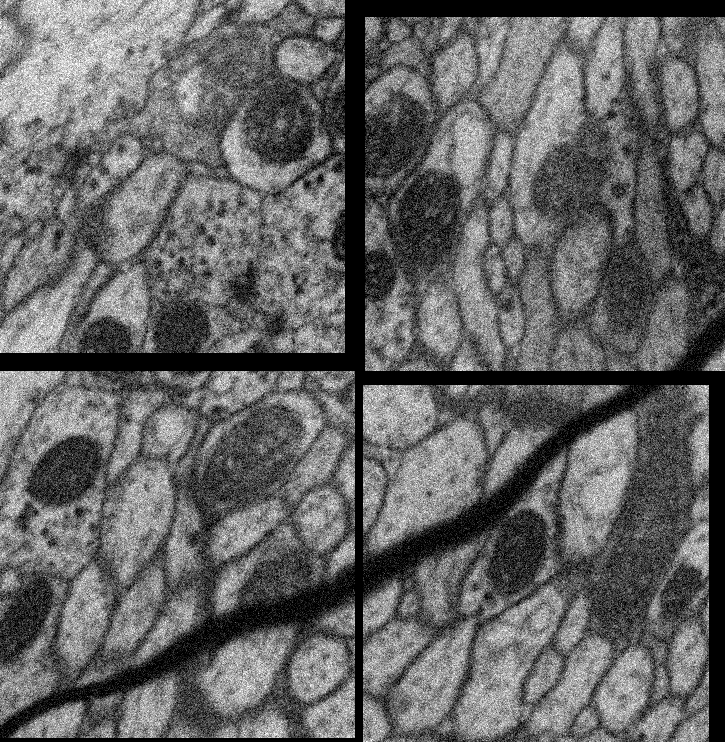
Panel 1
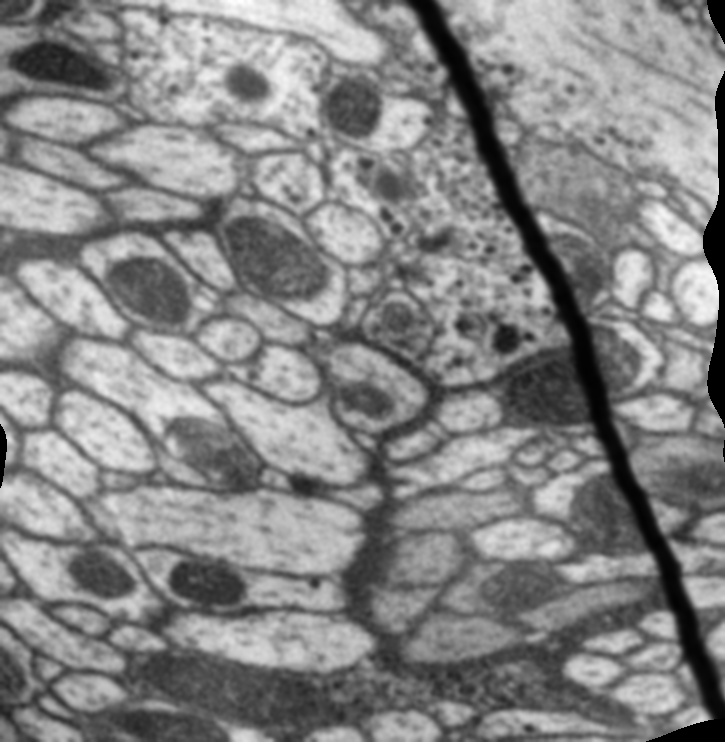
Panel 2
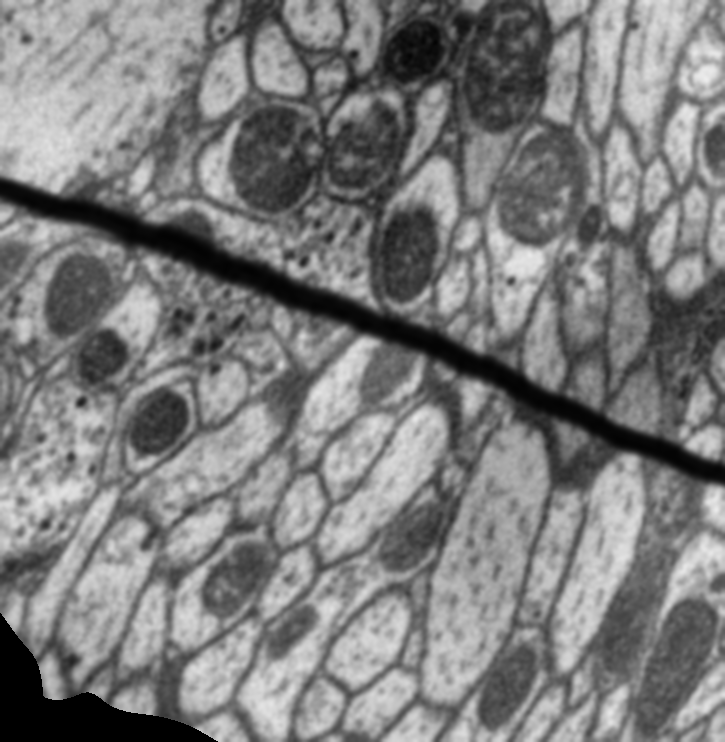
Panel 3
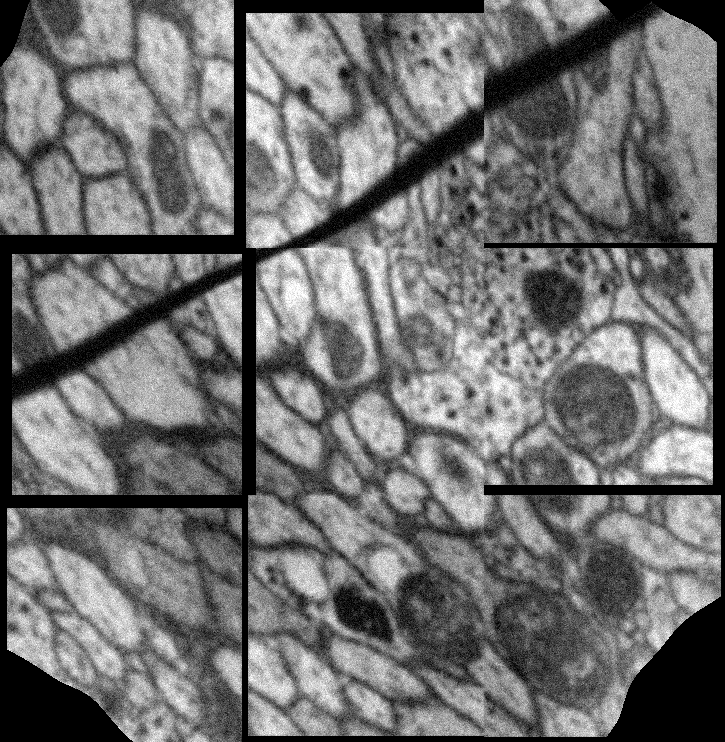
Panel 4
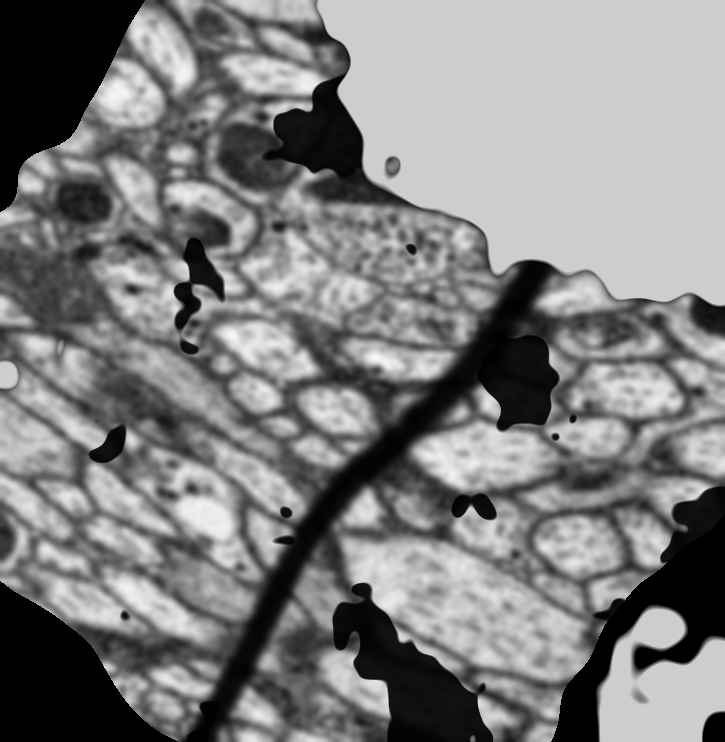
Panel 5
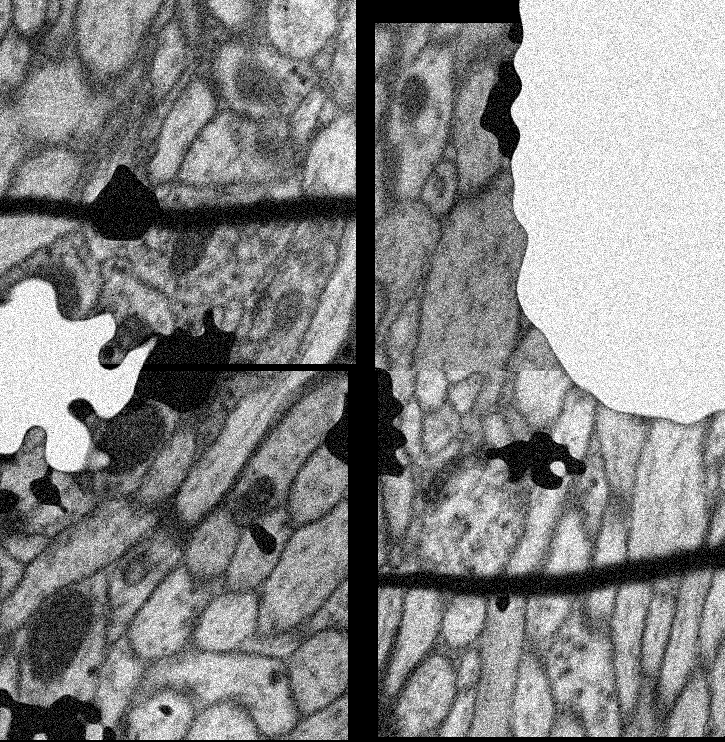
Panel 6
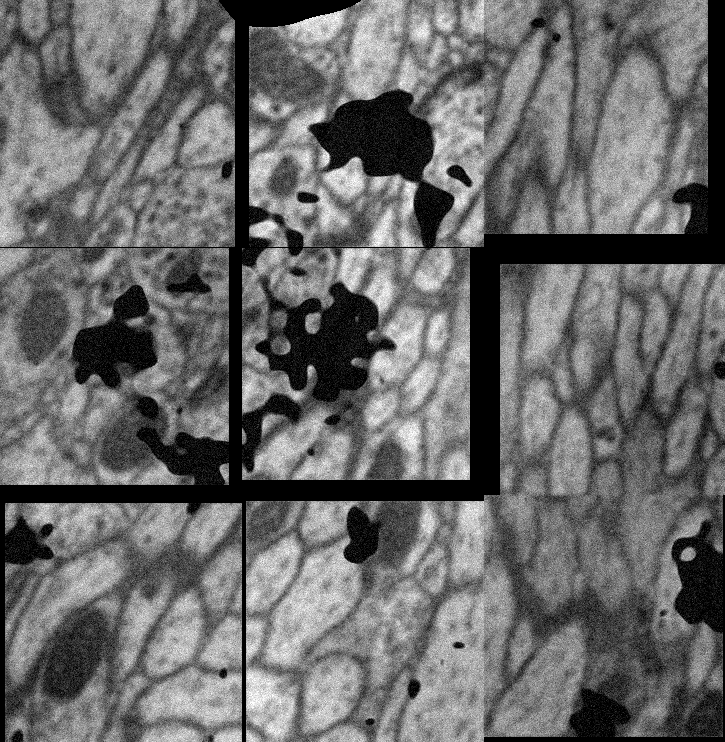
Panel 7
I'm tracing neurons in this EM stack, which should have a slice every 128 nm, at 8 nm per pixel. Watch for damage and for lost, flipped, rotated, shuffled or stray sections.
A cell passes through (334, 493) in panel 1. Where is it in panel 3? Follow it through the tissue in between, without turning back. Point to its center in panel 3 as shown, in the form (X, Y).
(303, 507)

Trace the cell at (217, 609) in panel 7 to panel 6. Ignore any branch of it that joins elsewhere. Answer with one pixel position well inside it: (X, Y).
(208, 551)

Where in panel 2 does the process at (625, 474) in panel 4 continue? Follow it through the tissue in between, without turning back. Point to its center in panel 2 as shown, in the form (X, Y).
(656, 308)

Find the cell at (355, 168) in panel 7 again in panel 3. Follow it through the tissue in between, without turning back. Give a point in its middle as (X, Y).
(367, 137)

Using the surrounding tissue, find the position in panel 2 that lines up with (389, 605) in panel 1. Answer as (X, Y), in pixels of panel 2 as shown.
(125, 475)

